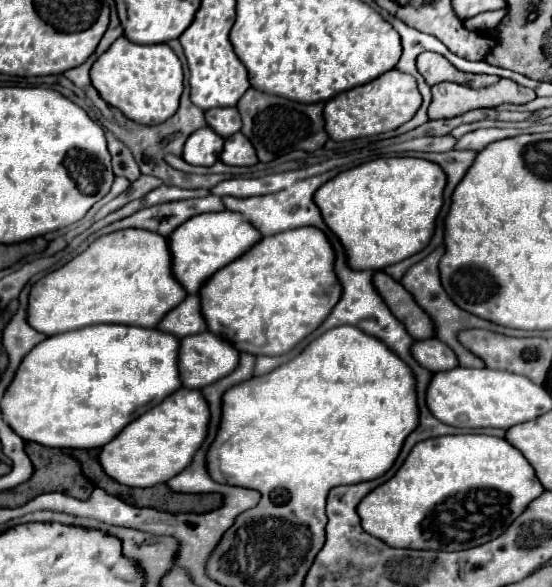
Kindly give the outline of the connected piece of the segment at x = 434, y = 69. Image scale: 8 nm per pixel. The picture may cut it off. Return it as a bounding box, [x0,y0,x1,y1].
[417,51,499,89]

